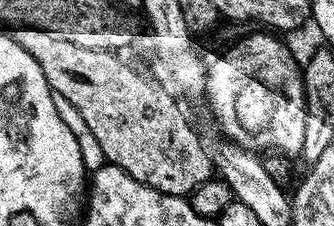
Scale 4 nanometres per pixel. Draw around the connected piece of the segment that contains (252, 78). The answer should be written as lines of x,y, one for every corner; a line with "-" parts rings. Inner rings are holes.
264,34
268,36
248,36
245,38
241,44
236,44
228,53
225,54
221,60
216,60
206,72
206,79
204,82
204,92
206,97
208,96
208,104
212,107
212,116
216,119
216,124
221,128
223,135
227,139
234,141
239,148
246,148
249,152
254,152
257,154
267,154
267,153
279,153
279,154
296,154
303,153
304,151
304,131
306,130
306,116
304,115
304,77
302,75
301,65
298,63
296,65
296,60
294,57
288,53
288,48
283,44
280,39
272,34

